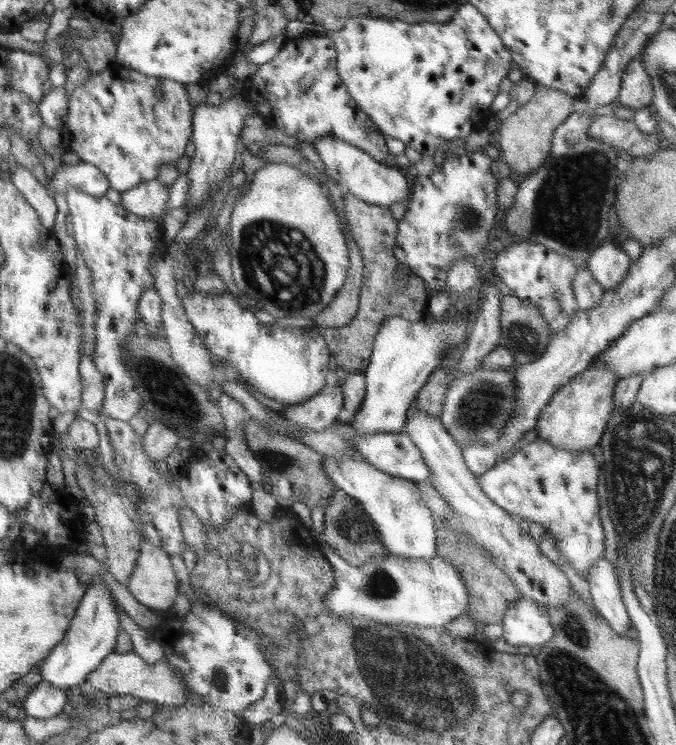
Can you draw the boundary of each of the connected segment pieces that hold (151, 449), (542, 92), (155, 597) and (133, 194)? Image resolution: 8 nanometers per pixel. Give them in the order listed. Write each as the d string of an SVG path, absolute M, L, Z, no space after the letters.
M160 420L150 421L141 438L148 458L160 464L164 463L165 458L176 448L180 440L178 432Z
M536 84L532 99L504 119L497 133L498 141L503 152L503 160L517 180L532 174L549 157L556 128L573 114L573 100L574 98L564 92Z
M142 542L127 588L140 604L153 611L169 612L178 595L178 580L161 548Z
M154 179L122 191L120 195L125 210L138 217L157 220L167 213L170 185Z

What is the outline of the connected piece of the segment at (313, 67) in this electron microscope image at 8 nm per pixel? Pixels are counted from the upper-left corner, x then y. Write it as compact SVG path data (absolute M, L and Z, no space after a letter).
M326 35L287 39L276 57L264 65L247 81L247 90L241 92L260 117L271 128L298 141L312 142L328 136L348 142L366 151L378 162L388 156L385 136L374 121L348 95L337 72L337 50Z

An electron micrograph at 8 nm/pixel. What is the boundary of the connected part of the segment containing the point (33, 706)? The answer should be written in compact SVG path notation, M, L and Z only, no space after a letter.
M42 681L26 696L24 711L28 717L52 718L67 713L69 702L68 690Z

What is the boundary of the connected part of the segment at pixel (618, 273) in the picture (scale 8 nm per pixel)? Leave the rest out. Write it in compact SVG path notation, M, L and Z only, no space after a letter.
M607 241L602 242L590 255L586 266L589 267L592 276L602 285L602 288L607 291L616 289L624 281L631 261L624 249Z

